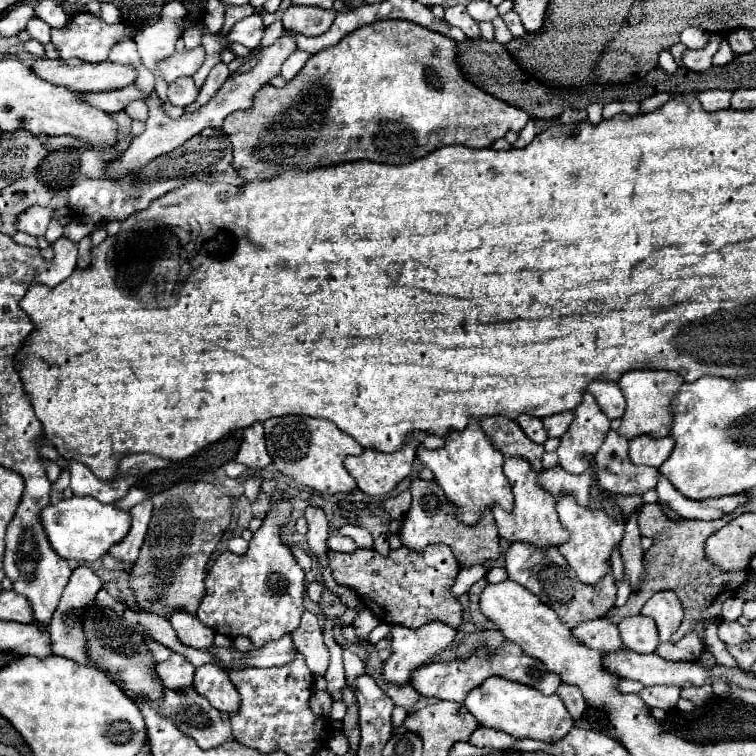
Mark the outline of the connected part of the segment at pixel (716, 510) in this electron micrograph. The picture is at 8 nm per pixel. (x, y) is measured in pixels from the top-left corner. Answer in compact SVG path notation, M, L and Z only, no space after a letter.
M659 476L659 484L655 492L665 504L669 504L675 512L679 512L683 518L689 518L689 520L719 520L749 500L747 492L719 496L711 500L699 500L699 502L687 500L685 496L679 496L679 492L675 492L675 488L671 488L671 484L667 484L667 478L663 476Z

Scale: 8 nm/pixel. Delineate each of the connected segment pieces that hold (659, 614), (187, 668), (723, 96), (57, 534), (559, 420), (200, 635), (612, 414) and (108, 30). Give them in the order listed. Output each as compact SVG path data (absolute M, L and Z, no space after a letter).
M661 590L651 596L651 600L643 606L641 614L651 616L655 620L659 628L659 640L667 642L683 620L683 606L675 596L675 592Z
M171 654L165 662L157 664L157 674L165 688L187 688L193 682L195 666L181 654Z
M727 90L699 92L697 98L699 98L699 102L703 104L703 108L705 108L707 112L717 112L717 110L725 110L725 108L729 108L731 92L727 92Z
M73 496L69 500L49 504L41 512L41 524L49 536L53 550L61 558L77 562L93 562L101 558L113 544L119 544L127 536L131 528L131 516L129 512L123 512L113 504L103 504L91 496L85 498Z
M561 412L543 418L543 426L547 428L547 434L551 438L561 438L569 430L571 422L573 422L573 412Z
M175 610L169 622L175 628L181 644L195 650L203 650L203 652L213 646L215 632L211 632L211 628L207 628L197 616L183 610Z
M595 380L587 386L587 392L591 392L599 404L599 408L607 414L607 418L615 420L621 418L625 412L625 398L617 384L607 384L603 380Z
M77 14L71 18L65 30L53 30L53 46L59 58L79 58L87 62L103 62L109 56L113 44L121 38L134 37L124 24L105 24L93 14Z

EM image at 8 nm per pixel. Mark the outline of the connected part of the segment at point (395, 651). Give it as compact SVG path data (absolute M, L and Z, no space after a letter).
M425 624L423 628L403 628L403 626L391 626L391 638L399 638L391 642L391 654L385 662L383 676L395 684L405 684L409 682L409 674L419 668L425 662L433 662L443 650L451 648L455 644L457 632L453 628L447 628L445 624Z

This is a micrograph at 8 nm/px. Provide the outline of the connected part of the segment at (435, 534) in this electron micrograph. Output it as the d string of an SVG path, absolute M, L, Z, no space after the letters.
M415 478L411 482L409 492L411 492L411 508L403 516L403 528L399 532L403 546L421 550L429 544L447 544L455 552L455 558L459 560L461 568L469 568L475 564L487 564L487 562L491 564L495 558L499 558L501 540L495 528L495 520L491 520L491 512L483 516L483 524L477 524L475 528L467 528L465 524L459 524L453 504L447 500L447 496L443 494L437 482Z

